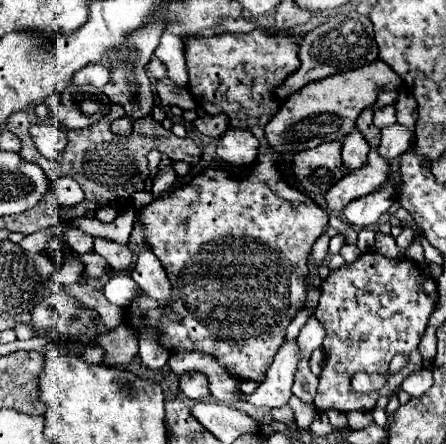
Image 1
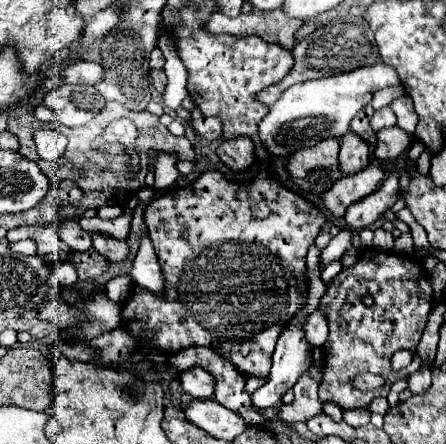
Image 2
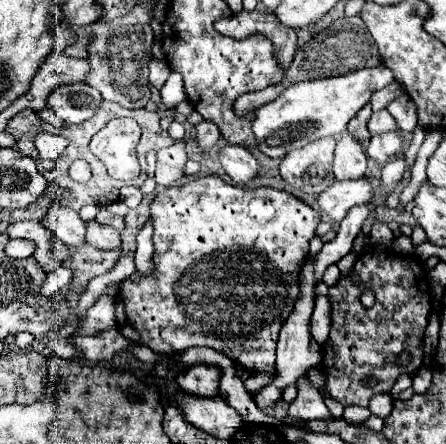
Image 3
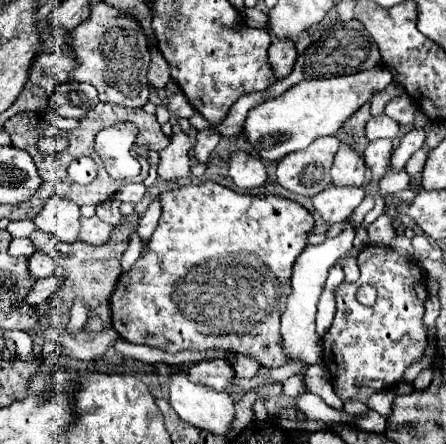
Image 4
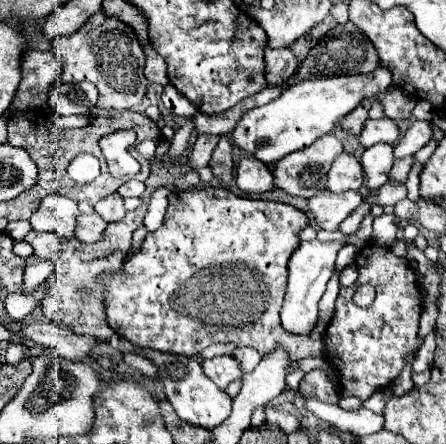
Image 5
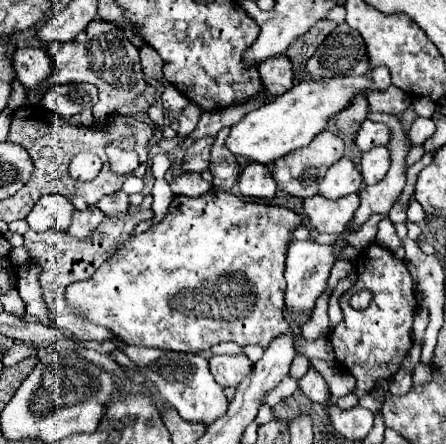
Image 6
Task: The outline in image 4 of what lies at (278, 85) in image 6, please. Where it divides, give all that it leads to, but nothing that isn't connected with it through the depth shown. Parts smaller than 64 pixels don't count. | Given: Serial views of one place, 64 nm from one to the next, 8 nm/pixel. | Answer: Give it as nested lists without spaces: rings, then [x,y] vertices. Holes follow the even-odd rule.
[[[272,36],[272,44],[270,44],[270,52],[268,52],[268,60],[274,68],[276,78],[284,78],[292,72],[294,60],[296,60],[296,44],[294,40],[276,40],[276,36]]]

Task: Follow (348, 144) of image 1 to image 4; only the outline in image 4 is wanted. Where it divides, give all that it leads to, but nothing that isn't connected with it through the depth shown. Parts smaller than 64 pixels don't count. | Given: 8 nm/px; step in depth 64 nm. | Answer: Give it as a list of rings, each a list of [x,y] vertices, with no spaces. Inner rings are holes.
[[[340,142],[340,148],[334,156],[334,164],[332,164],[332,182],[336,186],[362,186],[364,184],[364,158],[350,148],[348,144]]]

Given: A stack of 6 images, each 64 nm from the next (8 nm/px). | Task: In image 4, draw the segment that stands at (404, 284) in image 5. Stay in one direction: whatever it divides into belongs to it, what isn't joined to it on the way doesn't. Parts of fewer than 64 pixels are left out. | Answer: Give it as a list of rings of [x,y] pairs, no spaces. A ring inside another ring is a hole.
[[[366,246],[358,254],[358,268],[358,282],[372,284],[378,290],[376,304],[370,308],[362,306],[356,300],[358,282],[342,282],[336,288],[336,316],[322,338],[322,346],[324,364],[336,394],[340,386],[342,400],[354,398],[366,402],[374,392],[392,388],[402,378],[404,370],[422,358],[428,346],[426,326],[422,322],[428,292],[422,268],[390,248]]]

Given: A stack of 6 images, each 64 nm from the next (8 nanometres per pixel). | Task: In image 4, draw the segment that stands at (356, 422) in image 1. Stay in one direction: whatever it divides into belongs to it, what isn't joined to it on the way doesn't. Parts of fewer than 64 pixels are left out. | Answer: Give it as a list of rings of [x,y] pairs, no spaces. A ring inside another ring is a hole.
[[[348,400],[344,402],[344,412],[348,412],[350,416],[364,416],[368,412],[368,406],[358,400]]]

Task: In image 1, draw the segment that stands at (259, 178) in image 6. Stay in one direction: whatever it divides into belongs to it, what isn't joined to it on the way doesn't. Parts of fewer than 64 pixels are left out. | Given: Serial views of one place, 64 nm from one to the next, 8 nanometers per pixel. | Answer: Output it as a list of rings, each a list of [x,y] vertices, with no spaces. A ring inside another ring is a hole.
[[[228,128],[216,148],[218,156],[234,166],[250,166],[258,156],[258,140],[242,128]]]

